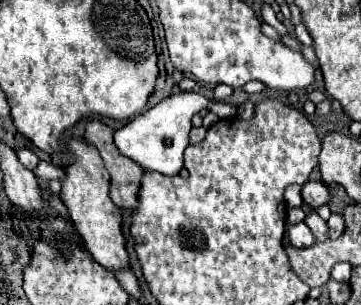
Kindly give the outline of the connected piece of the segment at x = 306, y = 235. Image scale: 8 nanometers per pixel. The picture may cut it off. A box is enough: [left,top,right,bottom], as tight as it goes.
[288,223,314,247]

